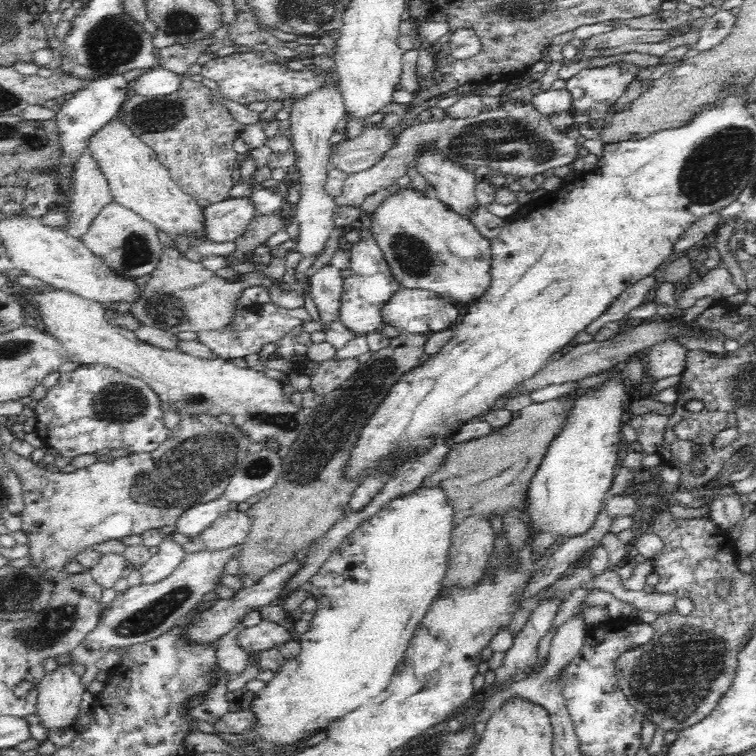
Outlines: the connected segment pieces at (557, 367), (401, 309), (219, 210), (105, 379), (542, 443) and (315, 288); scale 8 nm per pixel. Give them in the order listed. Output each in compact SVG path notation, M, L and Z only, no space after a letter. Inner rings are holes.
M665 319L662 322L650 322L648 320L646 324L639 323L634 329L625 333L619 332L614 337L605 341L594 340L586 343L573 343L563 351L562 358L559 360L546 361L534 376L527 378L524 382L518 383L512 390L501 394L492 403L492 406L486 408L485 411L480 411L478 416L474 417L473 420L483 420L488 412L506 409L506 402L508 402L510 398L520 396L520 394L530 396L532 392L538 392L538 390L542 390L542 388L546 388L546 386L554 386L554 384L560 386L560 384L566 384L566 382L576 382L576 380L582 380L587 376L597 375L617 363L625 364L625 360L630 360L632 354L638 353L642 356L645 350L660 344L660 342L674 342L682 340L682 338L694 338L694 340L712 342L712 340L718 340L718 332L709 332L709 330L702 329L701 326L692 325L691 323L670 322Z
M398 287L398 290L384 302L381 308L383 324L399 328L402 333L415 335L430 335L450 326L454 327L458 316L458 309L448 303L448 300L430 290L407 289L406 287Z
M247 197L238 198L226 198L226 200L222 200L222 202L216 202L212 206L207 206L202 209L203 211L203 234L205 234L205 239L210 242L214 242L214 244L226 244L226 242L234 242L238 236L242 236L244 234L246 227L252 219L255 217L254 209L252 203L247 200Z
M101 364L80 365L73 371L60 373L56 384L50 387L46 396L34 403L33 407L37 420L35 432L46 447L54 448L64 458L76 458L100 450L126 450L131 454L147 453L156 450L169 433L162 419L164 412L160 406L158 393L142 380Z
M563 395L548 401L532 402L530 406L526 406L526 408L514 413L514 420L506 428L498 429L502 430L502 432L496 432L492 436L484 436L480 440L474 440L474 442L466 441L450 445L450 454L448 454L446 462L434 474L430 474L428 478L425 478L424 486L438 484L438 486L442 486L446 490L446 494L450 498L450 504L458 512L456 522L460 518L470 516L470 514L482 514L482 516L488 516L490 512L502 514L512 504L522 506L524 504L522 494L528 490L530 478L536 472L536 468L538 468L538 464L540 464L540 460L544 456L544 450L550 444L550 438L560 430L562 423L565 421L565 414L571 400L567 395Z
M331 263L311 276L311 298L317 306L320 322L329 323L339 316L343 280L340 269Z

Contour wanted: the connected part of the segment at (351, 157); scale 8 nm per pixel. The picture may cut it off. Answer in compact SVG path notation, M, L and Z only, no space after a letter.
M378 125L364 127L359 135L341 142L332 155L331 167L349 175L370 170L395 145L392 131Z

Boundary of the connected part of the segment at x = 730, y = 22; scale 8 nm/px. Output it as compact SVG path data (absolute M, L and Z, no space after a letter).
M728 10L719 11L716 16L706 18L700 31L699 42L694 47L701 53L711 50L729 36L737 20L735 12Z

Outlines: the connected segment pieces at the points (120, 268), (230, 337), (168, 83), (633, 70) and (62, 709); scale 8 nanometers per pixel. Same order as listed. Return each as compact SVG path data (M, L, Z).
M114 201L100 210L81 241L114 274L134 281L156 268L163 246L158 239L157 228L151 222Z
M264 285L250 286L242 290L242 294L233 303L234 314L226 326L214 330L196 331L196 340L210 352L222 360L245 358L248 354L260 352L264 346L278 343L286 334L300 329L302 320L292 317L290 309L284 309L271 300L272 290Z
M155 66L134 80L134 91L136 95L148 98L165 96L180 90L181 80L176 74Z
M610 63L602 68L582 70L566 82L565 89L571 93L571 107L586 112L589 118L604 118L609 114L610 106L618 104L618 100L635 80L638 68L632 63Z
M67 657L59 660L59 665L52 672L46 672L37 684L37 710L35 714L40 724L52 729L72 728L75 720L80 715L79 705L82 693L85 692L80 681L80 676L72 670L72 663Z

